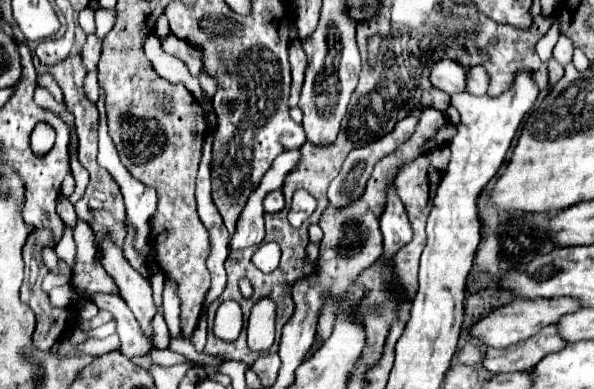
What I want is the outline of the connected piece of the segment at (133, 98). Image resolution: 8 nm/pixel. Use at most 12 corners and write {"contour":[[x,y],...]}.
{"contour":[[103,39],[122,165],[154,187],[150,247],[190,339],[210,289],[194,181],[206,133],[182,83]]}

